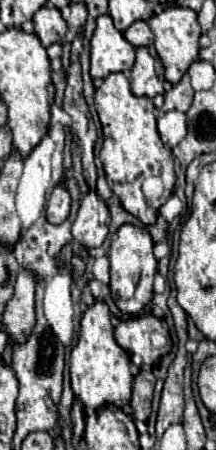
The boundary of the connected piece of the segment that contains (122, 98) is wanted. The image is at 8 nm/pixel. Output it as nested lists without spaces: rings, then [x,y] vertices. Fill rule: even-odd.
[[[110,73],[96,89],[94,103],[104,131],[100,159],[104,163],[108,185],[112,193],[120,197],[122,207],[128,213],[138,217],[144,225],[152,225],[158,215],[158,207],[172,195],[172,187],[176,181],[172,149],[160,141],[160,135],[156,131],[156,107],[150,97],[138,97],[130,91],[130,83],[124,73]],[[150,175],[158,175],[166,187],[164,195],[156,199],[156,203],[150,203],[142,193],[142,181]]]

